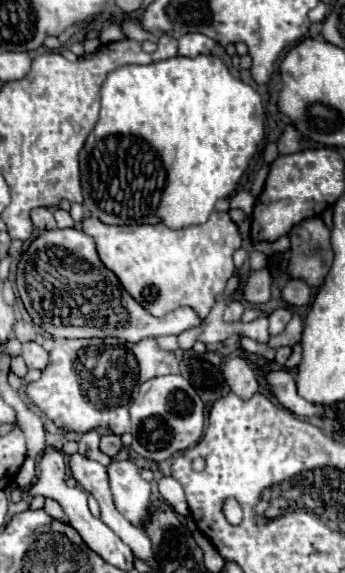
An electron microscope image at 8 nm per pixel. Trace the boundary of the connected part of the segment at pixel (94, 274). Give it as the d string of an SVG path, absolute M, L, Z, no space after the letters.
M52 229L40 233L22 253L16 287L32 321L54 339L122 337L130 343L138 343L146 337L180 335L184 329L202 323L190 307L180 307L164 317L150 315L126 293L116 275L102 265L94 239L80 229Z

